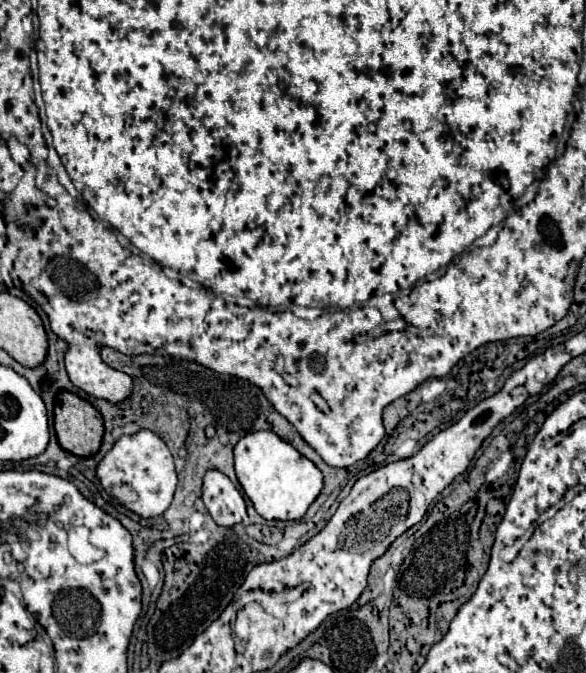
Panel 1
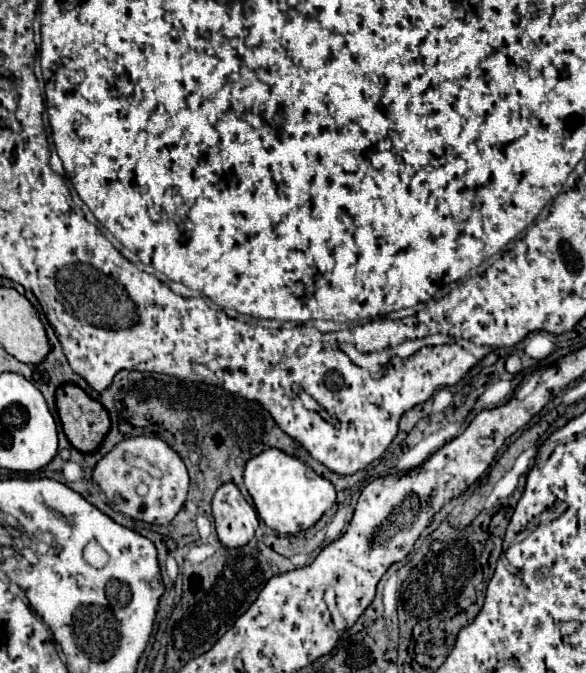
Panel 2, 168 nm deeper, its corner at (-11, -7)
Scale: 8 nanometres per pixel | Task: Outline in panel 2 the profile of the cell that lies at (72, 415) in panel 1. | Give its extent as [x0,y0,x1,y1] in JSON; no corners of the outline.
[56,382,110,454]

